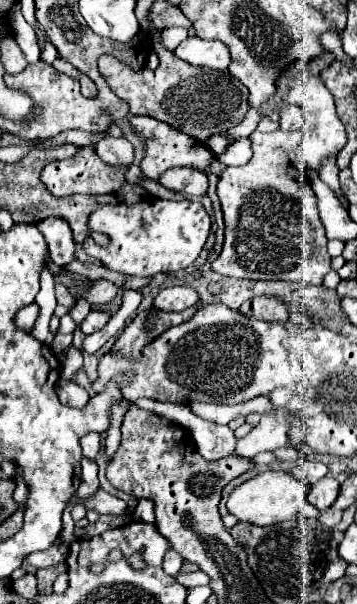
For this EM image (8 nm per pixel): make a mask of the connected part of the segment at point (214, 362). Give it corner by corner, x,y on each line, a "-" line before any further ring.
225,304
201,306
191,320
165,330
153,342
145,344
139,358
129,360
125,356
115,356
111,350
103,354
99,358
99,378
93,382
93,390
99,394
109,380
131,374
131,382
121,388
121,394
131,402
147,396
175,404
241,404
291,384
289,360
281,344
285,338
287,328
279,322
249,318
225,308

